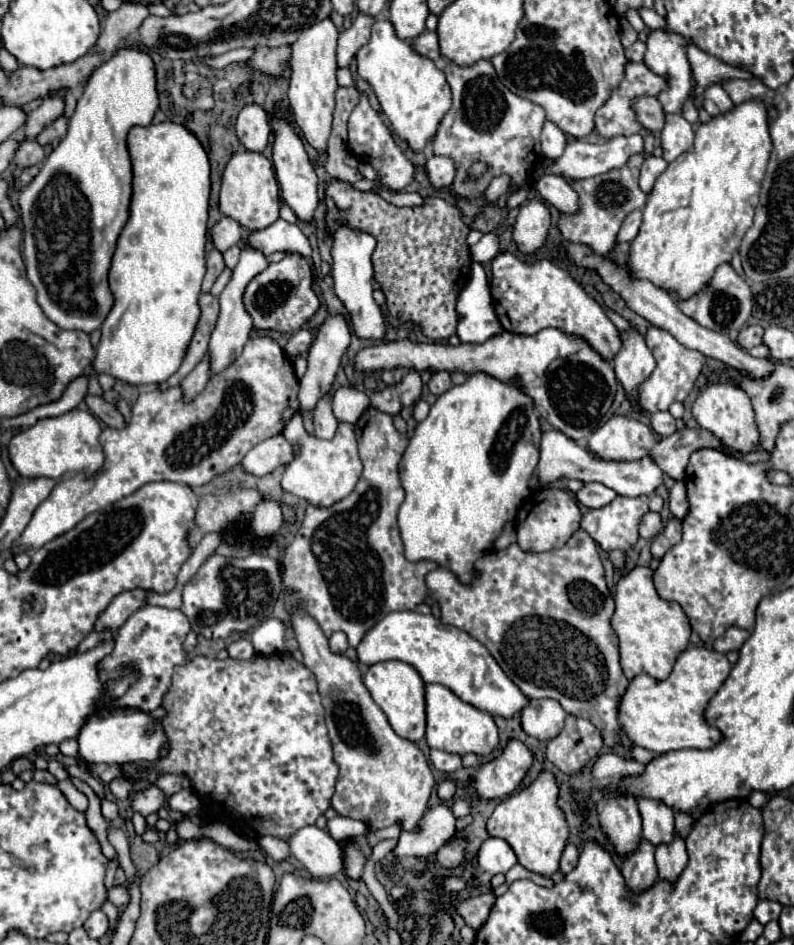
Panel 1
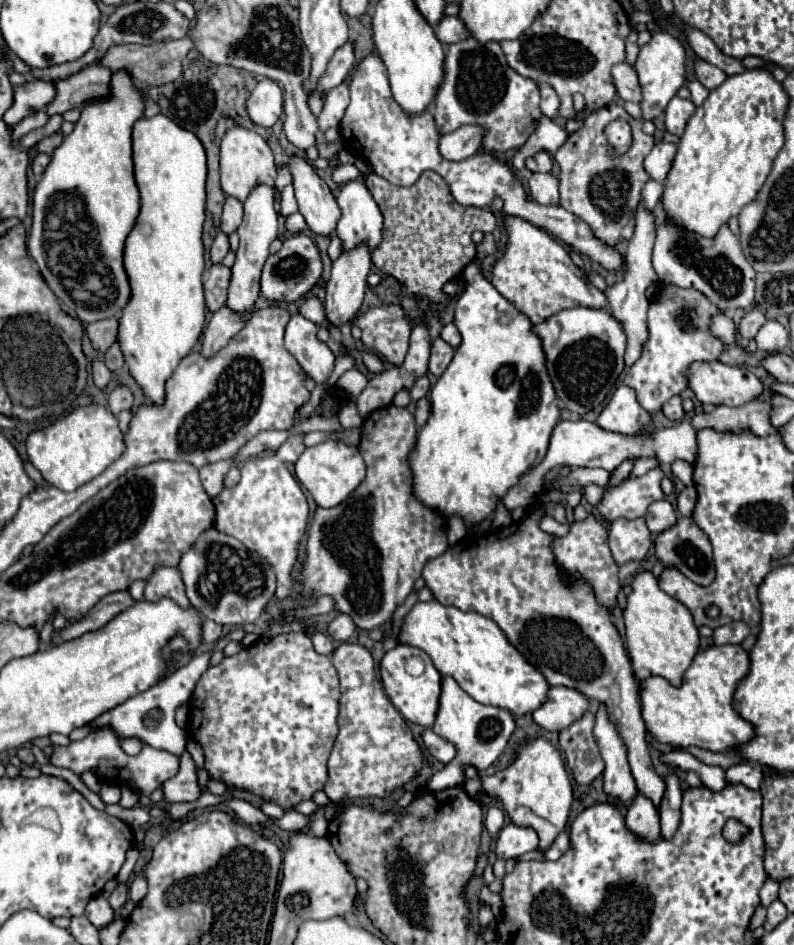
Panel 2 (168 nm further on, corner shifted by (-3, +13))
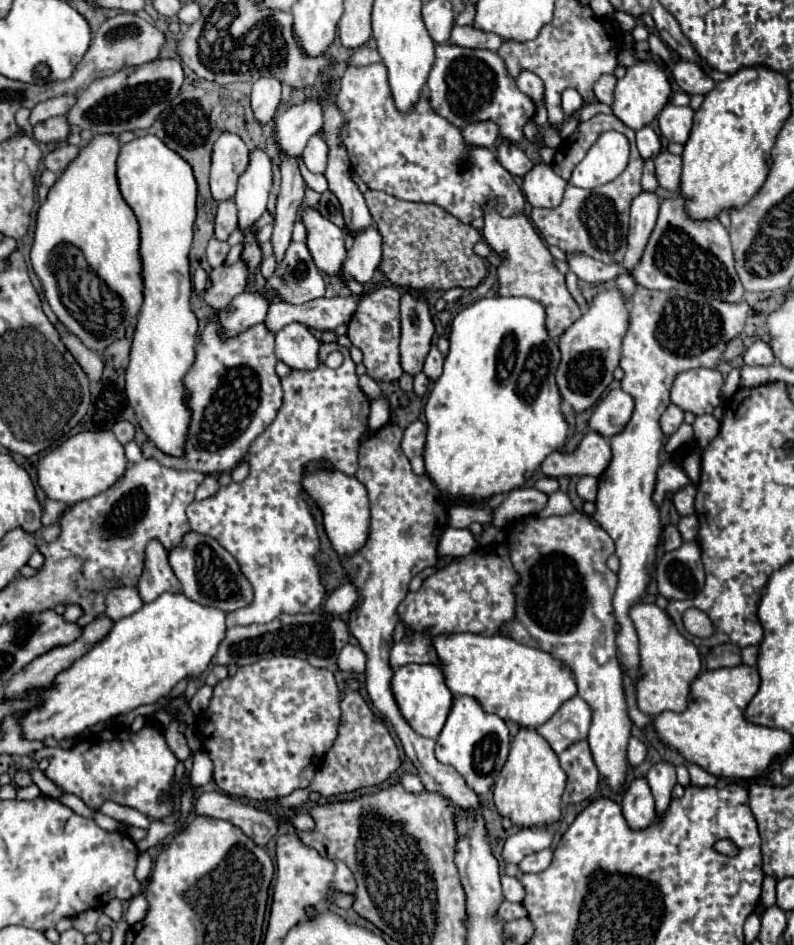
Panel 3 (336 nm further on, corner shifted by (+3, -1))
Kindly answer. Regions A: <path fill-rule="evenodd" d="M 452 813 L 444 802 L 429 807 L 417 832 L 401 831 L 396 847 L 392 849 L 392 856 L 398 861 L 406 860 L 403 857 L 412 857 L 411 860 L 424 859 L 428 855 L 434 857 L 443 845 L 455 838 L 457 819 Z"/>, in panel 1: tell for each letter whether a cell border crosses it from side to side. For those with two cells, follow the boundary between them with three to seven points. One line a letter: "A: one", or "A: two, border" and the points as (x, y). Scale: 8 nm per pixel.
A: one

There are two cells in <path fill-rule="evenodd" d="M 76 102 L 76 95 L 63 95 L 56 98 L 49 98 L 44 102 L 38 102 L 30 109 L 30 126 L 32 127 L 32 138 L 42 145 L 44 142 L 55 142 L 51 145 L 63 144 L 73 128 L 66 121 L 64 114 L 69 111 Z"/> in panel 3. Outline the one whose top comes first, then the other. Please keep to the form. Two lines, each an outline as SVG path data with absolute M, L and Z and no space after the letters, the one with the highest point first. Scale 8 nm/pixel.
M63 95L56 98L49 98L44 102L38 102L30 109L30 126L45 122L54 116L63 116L76 102L76 95Z
M54 116L32 126L32 138L42 145L44 142L55 142L51 145L63 144L73 128L66 121L65 116Z

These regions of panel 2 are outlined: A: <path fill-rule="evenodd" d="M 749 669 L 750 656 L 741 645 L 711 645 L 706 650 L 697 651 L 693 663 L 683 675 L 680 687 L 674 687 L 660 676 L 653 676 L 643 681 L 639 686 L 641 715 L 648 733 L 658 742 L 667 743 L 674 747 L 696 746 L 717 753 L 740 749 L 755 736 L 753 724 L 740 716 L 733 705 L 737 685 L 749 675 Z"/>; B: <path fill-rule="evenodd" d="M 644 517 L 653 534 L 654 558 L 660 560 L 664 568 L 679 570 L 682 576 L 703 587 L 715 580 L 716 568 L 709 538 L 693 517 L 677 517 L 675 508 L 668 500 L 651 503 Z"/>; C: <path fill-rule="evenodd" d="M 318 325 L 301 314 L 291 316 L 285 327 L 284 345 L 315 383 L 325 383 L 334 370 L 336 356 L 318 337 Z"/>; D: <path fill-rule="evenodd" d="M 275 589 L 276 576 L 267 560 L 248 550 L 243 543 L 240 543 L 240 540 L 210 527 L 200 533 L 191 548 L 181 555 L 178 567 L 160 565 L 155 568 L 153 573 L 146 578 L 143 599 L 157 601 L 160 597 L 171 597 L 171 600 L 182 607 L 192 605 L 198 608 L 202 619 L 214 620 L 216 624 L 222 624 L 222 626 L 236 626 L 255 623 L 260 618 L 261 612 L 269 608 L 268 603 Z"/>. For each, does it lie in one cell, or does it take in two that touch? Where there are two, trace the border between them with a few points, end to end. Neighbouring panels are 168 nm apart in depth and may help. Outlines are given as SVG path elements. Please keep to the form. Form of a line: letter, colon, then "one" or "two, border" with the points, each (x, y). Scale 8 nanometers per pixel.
A: one
B: two, border (678, 517), (675, 523), (668, 529), (653, 536)
C: one
D: two, border (178, 566), (185, 588), (185, 595), (190, 604)

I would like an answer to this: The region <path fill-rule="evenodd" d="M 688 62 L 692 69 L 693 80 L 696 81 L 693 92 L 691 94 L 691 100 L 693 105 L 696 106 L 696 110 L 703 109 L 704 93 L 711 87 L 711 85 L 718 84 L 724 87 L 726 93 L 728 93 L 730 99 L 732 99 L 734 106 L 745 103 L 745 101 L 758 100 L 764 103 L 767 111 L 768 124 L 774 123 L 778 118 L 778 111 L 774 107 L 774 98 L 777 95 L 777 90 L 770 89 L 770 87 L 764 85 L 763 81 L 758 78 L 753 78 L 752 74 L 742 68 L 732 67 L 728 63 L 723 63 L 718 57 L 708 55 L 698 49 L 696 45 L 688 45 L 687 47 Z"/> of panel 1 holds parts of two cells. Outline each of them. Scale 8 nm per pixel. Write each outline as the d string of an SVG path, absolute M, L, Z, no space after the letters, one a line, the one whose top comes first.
M688 45L687 54L693 80L696 81L691 94L691 100L696 106L696 110L703 109L704 93L711 85L723 85L726 81L733 79L747 80L753 78L750 72L723 63L718 57L708 55L702 49L698 49L696 45Z
M758 78L733 79L723 83L722 87L732 99L734 106L745 103L745 101L758 100L766 107L768 124L774 123L778 118L778 111L774 107L777 90L770 89L764 85L762 80Z

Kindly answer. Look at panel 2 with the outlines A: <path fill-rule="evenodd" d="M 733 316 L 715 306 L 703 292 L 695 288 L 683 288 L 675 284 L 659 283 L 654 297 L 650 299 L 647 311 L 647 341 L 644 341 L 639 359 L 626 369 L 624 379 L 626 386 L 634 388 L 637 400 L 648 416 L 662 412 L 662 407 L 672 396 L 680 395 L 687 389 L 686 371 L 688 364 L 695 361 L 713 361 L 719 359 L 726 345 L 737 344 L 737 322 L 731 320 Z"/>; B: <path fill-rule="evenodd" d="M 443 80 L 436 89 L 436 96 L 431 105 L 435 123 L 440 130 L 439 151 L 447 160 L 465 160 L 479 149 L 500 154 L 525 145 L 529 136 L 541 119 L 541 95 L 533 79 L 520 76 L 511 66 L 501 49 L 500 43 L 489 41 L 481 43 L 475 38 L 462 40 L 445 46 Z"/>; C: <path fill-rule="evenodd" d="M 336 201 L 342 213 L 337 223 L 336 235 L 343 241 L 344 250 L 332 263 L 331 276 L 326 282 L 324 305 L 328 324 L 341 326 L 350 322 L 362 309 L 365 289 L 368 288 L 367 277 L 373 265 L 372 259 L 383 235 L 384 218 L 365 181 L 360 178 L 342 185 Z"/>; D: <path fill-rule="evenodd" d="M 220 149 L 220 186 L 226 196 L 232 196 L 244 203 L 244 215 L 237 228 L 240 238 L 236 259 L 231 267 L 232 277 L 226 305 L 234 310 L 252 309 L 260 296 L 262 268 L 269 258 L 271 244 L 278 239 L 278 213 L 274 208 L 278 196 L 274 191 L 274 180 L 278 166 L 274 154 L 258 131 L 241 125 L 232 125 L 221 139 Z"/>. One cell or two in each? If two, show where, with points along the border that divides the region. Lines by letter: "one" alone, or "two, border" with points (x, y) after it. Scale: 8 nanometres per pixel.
A: two, border (725, 313), (718, 313), (711, 320), (709, 328), (725, 345)
B: two, border (442, 135), (465, 123), (479, 123), (485, 129), (481, 141), (482, 148)
C: two, border (344, 250), (363, 240), (373, 252)
D: two, border (273, 187), (266, 183), (257, 183), (243, 200), (244, 202)

